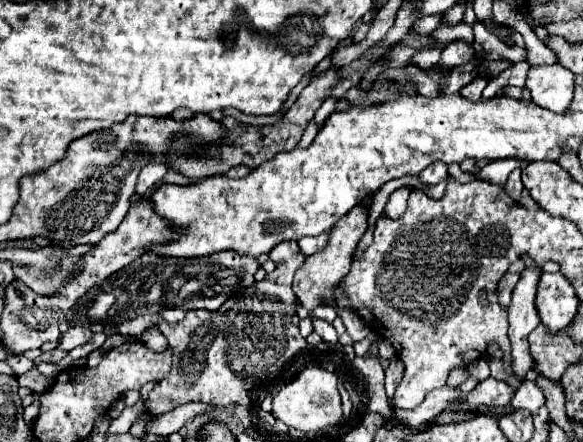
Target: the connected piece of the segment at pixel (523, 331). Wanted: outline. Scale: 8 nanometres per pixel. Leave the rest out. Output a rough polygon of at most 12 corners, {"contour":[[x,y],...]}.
{"contour":[[542,267],[520,273],[508,307],[514,375],[532,367],[528,335],[540,325],[536,285]]}

